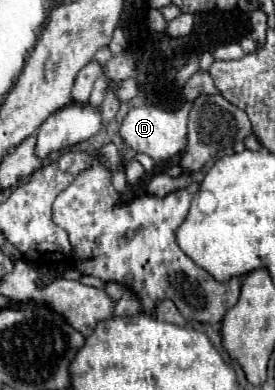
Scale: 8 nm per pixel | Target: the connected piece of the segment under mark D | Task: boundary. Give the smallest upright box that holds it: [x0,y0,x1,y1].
[119,106,187,162]

